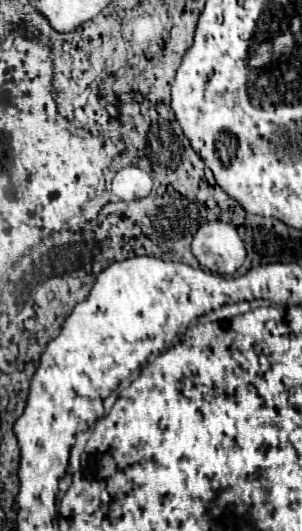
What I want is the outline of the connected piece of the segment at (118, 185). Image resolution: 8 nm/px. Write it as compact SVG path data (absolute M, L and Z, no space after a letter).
M123 168L113 178L113 194L121 200L141 200L153 188L153 178L141 168Z

